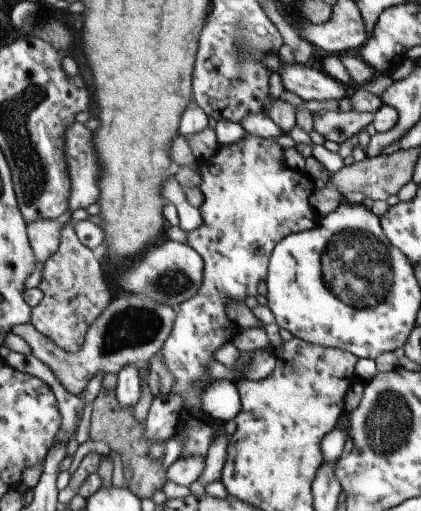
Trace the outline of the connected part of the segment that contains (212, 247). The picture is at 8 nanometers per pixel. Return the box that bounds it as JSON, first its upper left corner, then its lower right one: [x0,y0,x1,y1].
[161,133,318,457]

